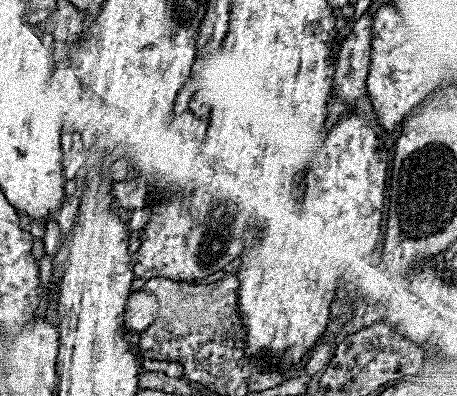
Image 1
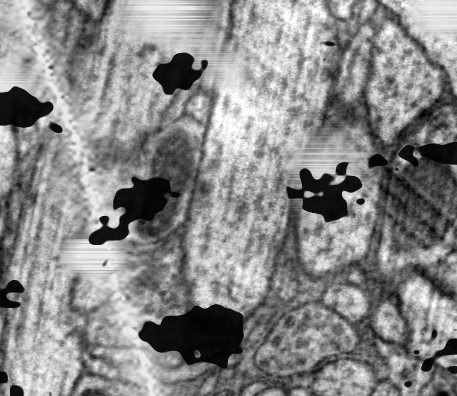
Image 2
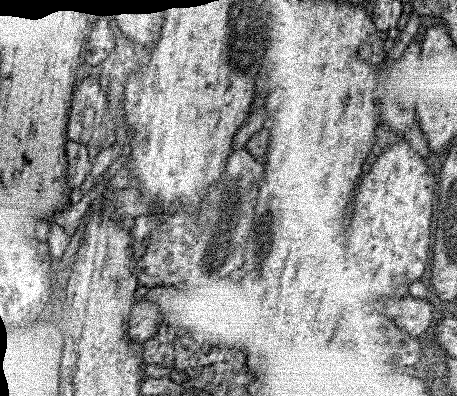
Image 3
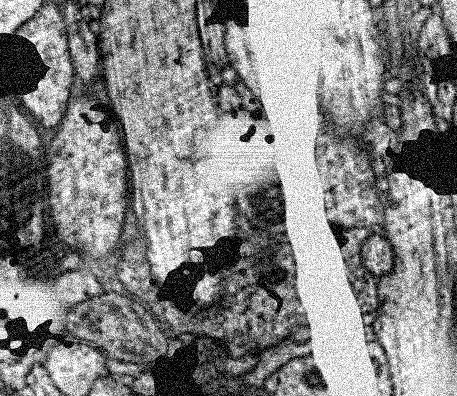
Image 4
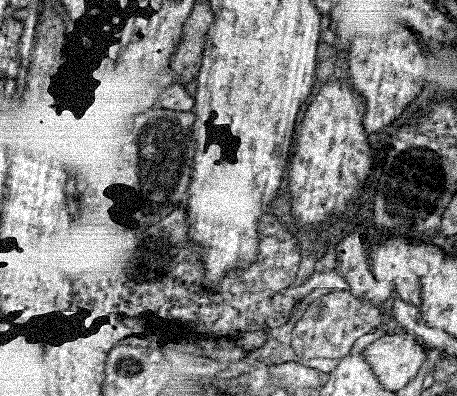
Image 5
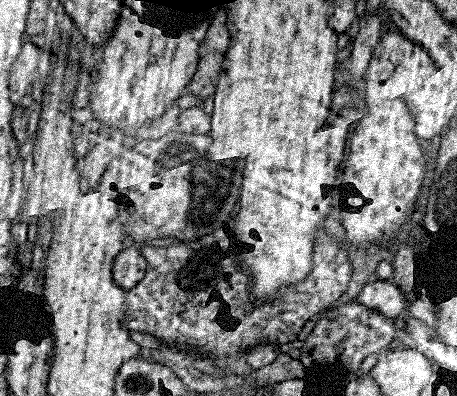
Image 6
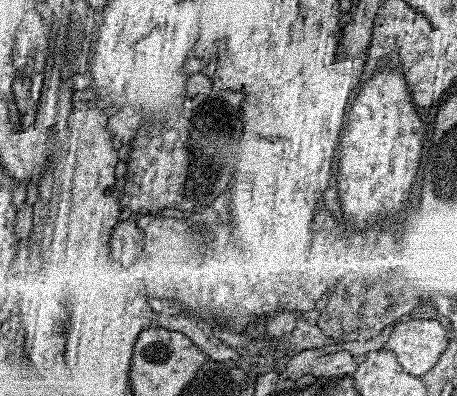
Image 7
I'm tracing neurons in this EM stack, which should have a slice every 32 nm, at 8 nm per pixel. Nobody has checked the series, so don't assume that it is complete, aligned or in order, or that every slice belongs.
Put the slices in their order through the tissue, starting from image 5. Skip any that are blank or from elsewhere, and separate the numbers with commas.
5, 6, 7, 4, 2, 1, 3

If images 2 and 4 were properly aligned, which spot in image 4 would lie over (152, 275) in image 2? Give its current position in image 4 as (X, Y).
(264, 266)

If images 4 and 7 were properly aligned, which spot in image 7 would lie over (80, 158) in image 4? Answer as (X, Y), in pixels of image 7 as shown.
(389, 137)

